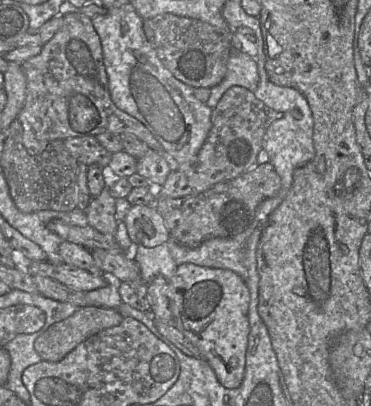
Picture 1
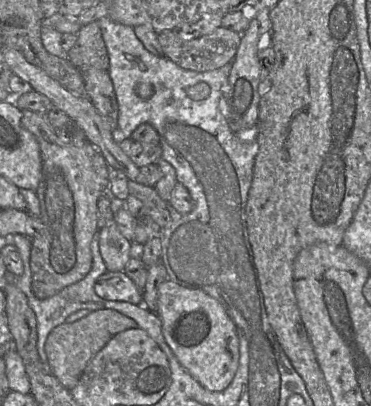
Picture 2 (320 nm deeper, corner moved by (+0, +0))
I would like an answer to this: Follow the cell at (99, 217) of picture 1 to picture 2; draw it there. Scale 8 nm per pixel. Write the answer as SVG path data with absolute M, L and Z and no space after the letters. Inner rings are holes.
M114 220L99 233L99 250L107 271L123 271L130 259L131 241L121 234Z

